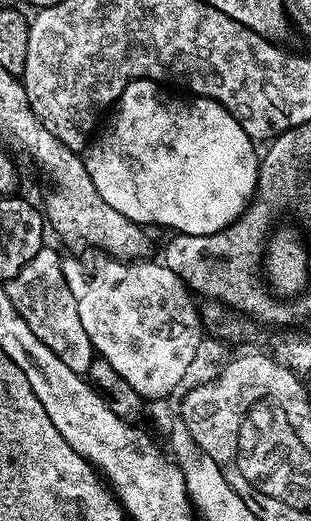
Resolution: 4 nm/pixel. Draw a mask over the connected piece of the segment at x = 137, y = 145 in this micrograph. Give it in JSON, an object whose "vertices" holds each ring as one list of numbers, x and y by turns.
{"vertices":[[146,77,128,83,128,87,124,87,124,91,118,96,112,112,105,118,104,124,97,130,96,136,84,150,86,170,92,179,92,184,96,186,100,199,104,199,104,203,108,203,108,207,112,207,112,211,120,211,120,215,132,219,137,225,143,227,163,225,164,228,170,229,169,231,188,235,212,235,216,231,224,231,249,207,250,200,254,198,254,192,258,186,259,150,254,150,257,149,255,141,246,134,244,127,240,127,240,123,220,103,197,95,186,96,187,98,177,97,176,94,169,93,169,91,174,92]]}

